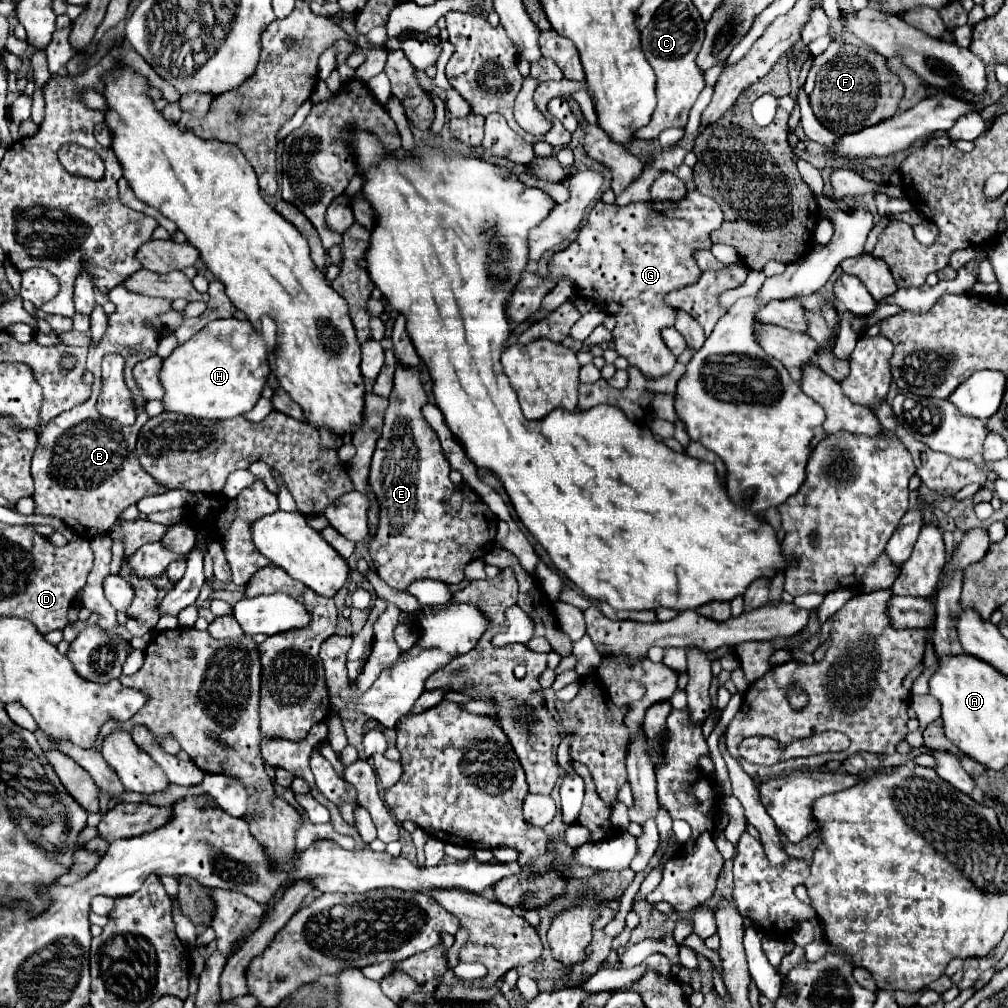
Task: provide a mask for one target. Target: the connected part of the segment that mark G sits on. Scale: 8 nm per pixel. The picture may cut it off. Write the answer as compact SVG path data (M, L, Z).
M698 190L676 202L634 202L616 206L600 200L590 210L578 238L566 250L552 256L548 278L540 278L528 270L522 274L520 284L506 304L508 318L512 324L530 318L540 308L546 292L550 292L562 276L568 276L574 286L580 288L582 296L596 300L606 313L616 314L612 336L618 354L624 356L630 366L640 368L646 378L660 378L676 364L676 356L666 348L660 336L662 328L674 326L674 310L662 310L664 296L674 288L698 280L700 268L692 252L696 248L710 248L710 232L720 224L720 206Z

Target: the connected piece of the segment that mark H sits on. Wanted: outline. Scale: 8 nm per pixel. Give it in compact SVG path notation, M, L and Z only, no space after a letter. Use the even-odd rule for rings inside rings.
M262 316L262 322L264 328L258 334L246 320L214 320L188 342L176 346L174 352L162 360L160 368L164 410L208 420L234 418L252 410L270 374L268 350L276 342L276 322L270 316Z

